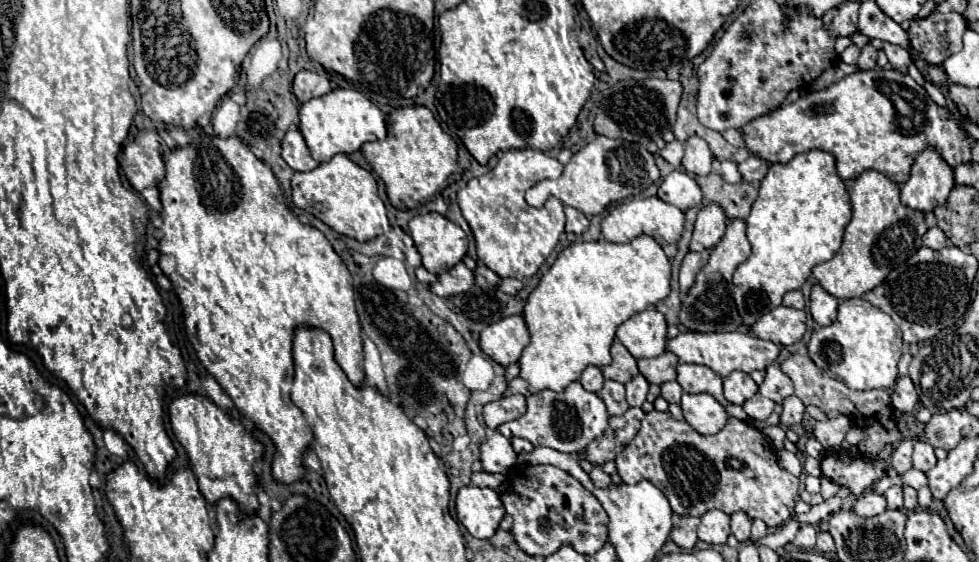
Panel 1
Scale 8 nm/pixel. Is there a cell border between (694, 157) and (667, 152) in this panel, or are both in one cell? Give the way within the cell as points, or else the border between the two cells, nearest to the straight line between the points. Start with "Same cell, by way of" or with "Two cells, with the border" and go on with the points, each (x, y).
Two cells, with the border (682, 169), (681, 162), (682, 157), (685, 153), (685, 147), (683, 142)

